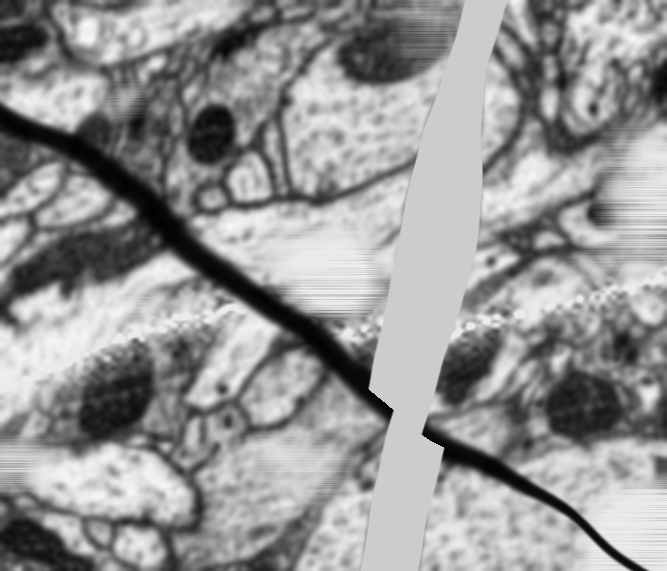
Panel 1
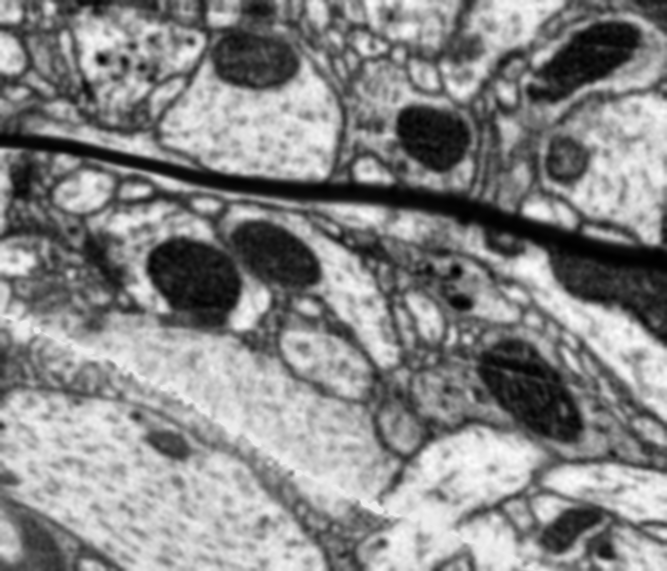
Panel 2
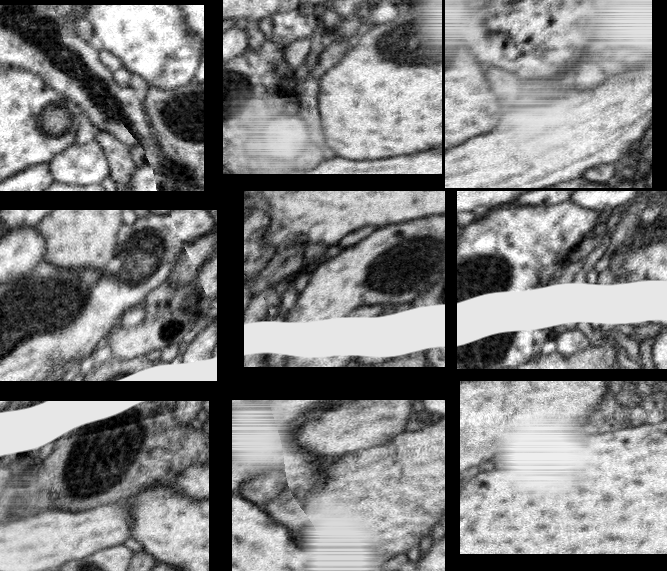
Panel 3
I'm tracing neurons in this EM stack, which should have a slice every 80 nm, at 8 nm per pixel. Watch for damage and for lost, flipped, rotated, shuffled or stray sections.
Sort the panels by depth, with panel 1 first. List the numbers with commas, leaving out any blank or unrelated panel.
1, 2, 3

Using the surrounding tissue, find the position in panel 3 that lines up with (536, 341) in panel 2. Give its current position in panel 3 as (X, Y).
(106, 369)

